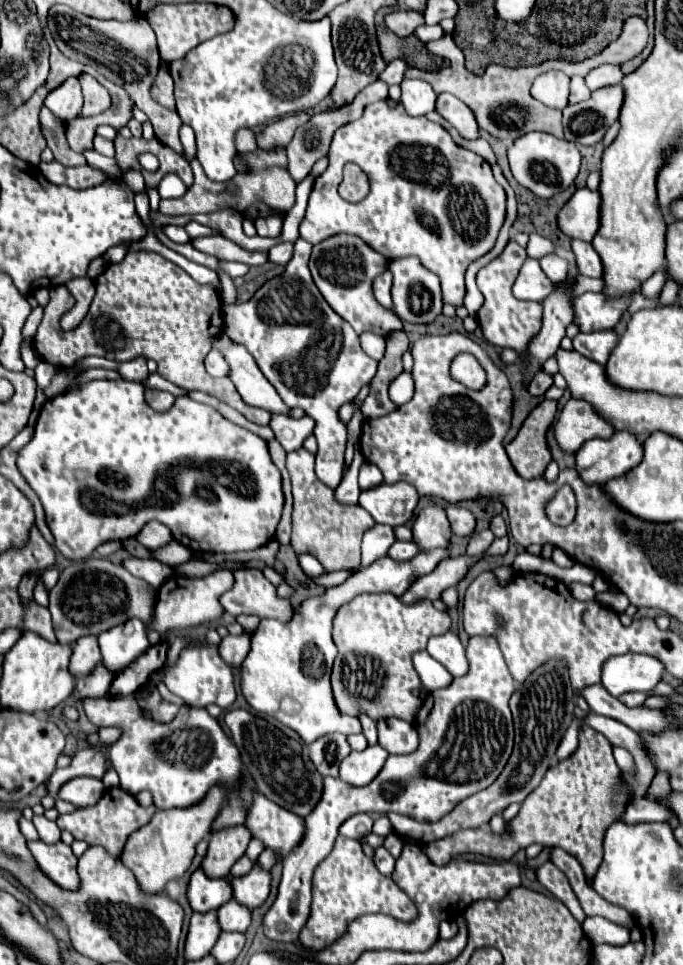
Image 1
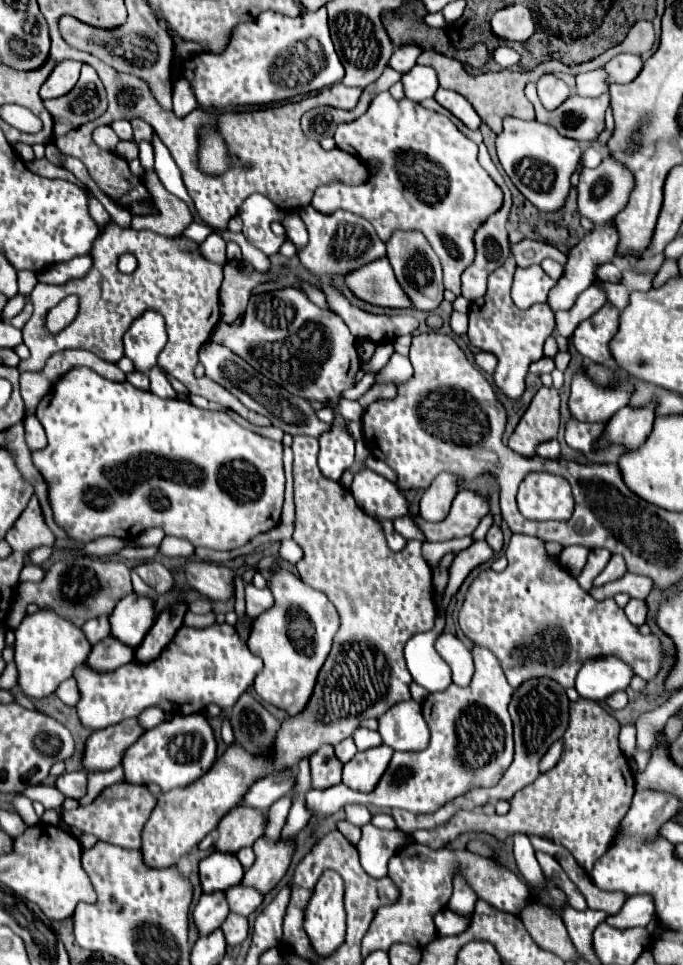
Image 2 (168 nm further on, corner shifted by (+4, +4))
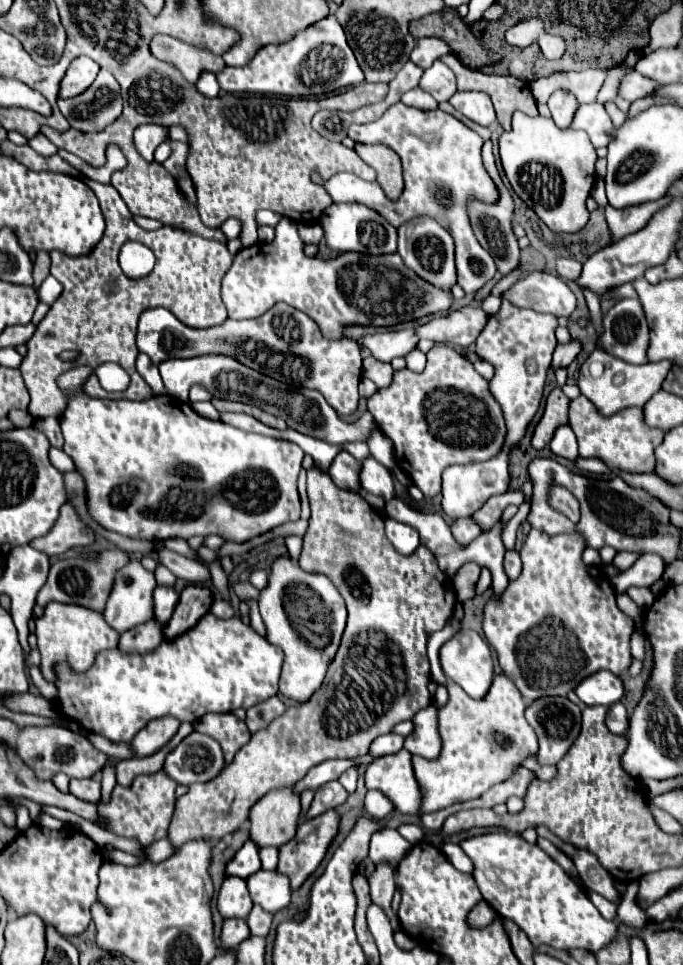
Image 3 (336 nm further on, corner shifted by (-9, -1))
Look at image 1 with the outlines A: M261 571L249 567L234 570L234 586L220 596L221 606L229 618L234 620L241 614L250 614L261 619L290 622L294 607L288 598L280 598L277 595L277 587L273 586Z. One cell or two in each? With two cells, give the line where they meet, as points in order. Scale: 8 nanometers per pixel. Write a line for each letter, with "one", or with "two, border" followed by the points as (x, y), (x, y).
A: one

